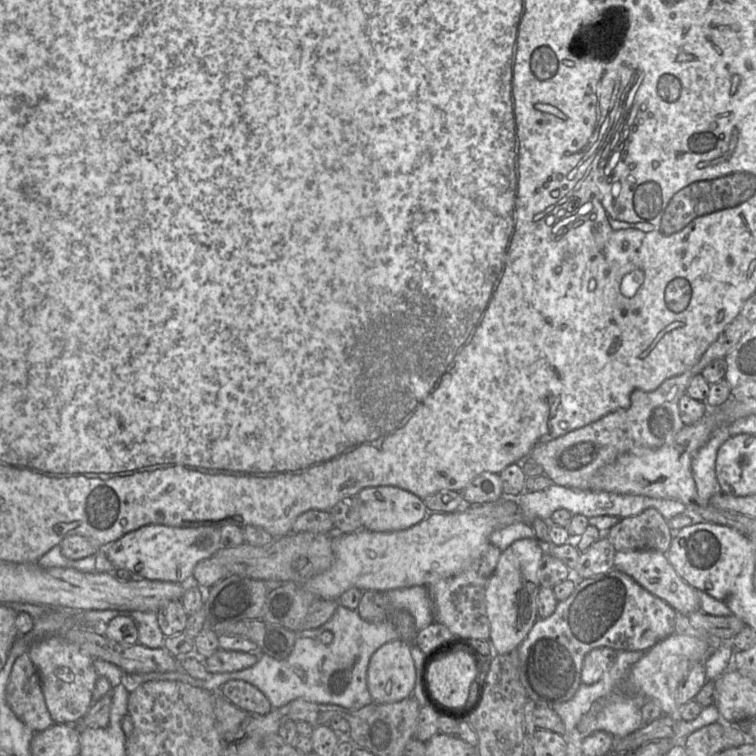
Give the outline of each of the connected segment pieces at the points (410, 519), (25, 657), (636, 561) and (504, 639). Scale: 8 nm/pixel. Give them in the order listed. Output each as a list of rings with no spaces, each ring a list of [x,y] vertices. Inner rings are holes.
[[[374,486],[362,489],[357,495],[360,500],[361,529],[376,532],[405,530],[421,522],[428,515],[424,501],[417,495],[396,486]]]
[[[28,651],[18,656],[12,666],[6,701],[16,717],[34,733],[55,724],[45,703],[40,675]]]
[[[616,551],[614,569],[629,575],[644,589],[664,600],[678,613],[689,614],[700,611],[700,598],[697,594],[699,590],[690,586],[677,574],[664,553],[658,551]]]
[[[524,538],[513,542],[501,552],[497,566],[485,590],[486,613],[489,620],[491,643],[495,654],[504,655],[516,651],[538,620],[537,594],[540,587],[537,571],[545,553],[536,538]]]

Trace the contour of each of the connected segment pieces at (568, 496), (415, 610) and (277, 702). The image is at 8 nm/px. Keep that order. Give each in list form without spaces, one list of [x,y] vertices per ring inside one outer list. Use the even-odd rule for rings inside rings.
[[[551,484],[542,491],[522,492],[514,498],[521,508],[521,521],[528,524],[535,519],[540,518],[548,521],[556,510],[565,509],[573,515],[584,515],[587,518],[597,516],[615,516],[618,518],[627,518],[636,516],[643,511],[653,508],[656,509],[666,521],[672,518],[689,513],[689,509],[680,501],[671,499],[657,499],[633,494],[617,494],[609,492],[599,492],[591,490],[575,490]]]
[[[413,586],[386,591],[386,594],[397,609],[411,614],[418,631],[435,622],[432,600],[427,586]]]
[[[339,604],[332,617],[322,626],[299,631],[288,658],[276,660],[260,654],[259,660],[249,668],[209,674],[206,679],[200,679],[203,680],[201,689],[219,692],[227,681],[243,680],[259,689],[269,700],[272,709],[282,707],[295,699],[303,699],[359,710],[372,702],[367,687],[367,670],[371,656],[385,643],[397,639],[400,637],[391,621],[371,623],[363,620],[356,610]],[[323,631],[333,634],[331,644],[325,645],[316,639]]]

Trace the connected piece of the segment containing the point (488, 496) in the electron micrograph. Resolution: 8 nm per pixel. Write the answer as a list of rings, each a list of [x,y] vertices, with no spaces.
[[[483,472],[472,479],[460,492],[465,505],[496,502],[504,497],[499,474]]]

